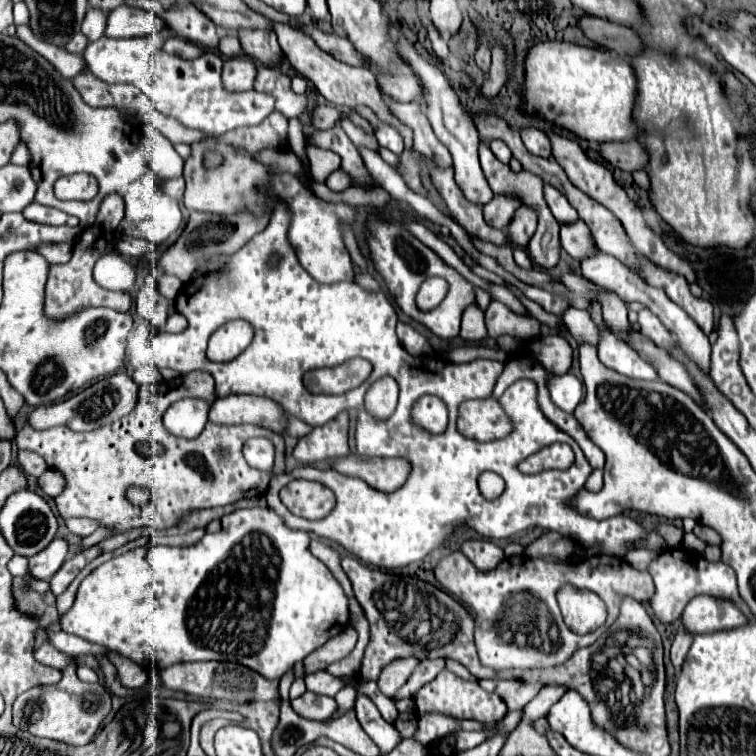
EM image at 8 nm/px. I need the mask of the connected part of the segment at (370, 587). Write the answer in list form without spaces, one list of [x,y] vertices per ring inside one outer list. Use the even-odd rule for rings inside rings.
[[[352,556],[342,558],[342,568],[348,574],[354,588],[354,596],[364,608],[364,614],[370,622],[370,642],[366,646],[364,660],[358,672],[362,680],[378,680],[384,666],[388,666],[392,660],[408,656],[414,656],[418,660],[452,658],[458,660],[462,666],[466,666],[476,678],[498,676],[496,670],[482,666],[482,662],[478,660],[474,644],[474,618],[450,594],[432,588],[430,590],[432,596],[426,596],[422,604],[422,598],[420,596],[416,598],[410,588],[410,576],[396,576],[380,570],[370,570]],[[448,626],[456,626],[454,632],[452,630],[448,632]]]

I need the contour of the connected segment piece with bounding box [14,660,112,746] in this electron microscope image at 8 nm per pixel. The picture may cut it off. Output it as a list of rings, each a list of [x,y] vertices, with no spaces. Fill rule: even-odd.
[[[72,660],[62,674],[68,674],[68,686],[64,692],[64,676],[54,686],[40,686],[34,694],[28,690],[14,702],[14,726],[28,730],[34,736],[68,742],[68,744],[88,744],[98,732],[102,720],[112,710],[112,700],[102,684],[86,684],[76,678],[76,660]]]

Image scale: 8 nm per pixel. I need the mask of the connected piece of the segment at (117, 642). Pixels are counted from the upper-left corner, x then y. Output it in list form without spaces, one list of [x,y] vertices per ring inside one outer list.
[[[244,508],[244,510],[234,510],[232,514],[222,516],[222,528],[218,532],[206,534],[200,542],[194,546],[152,546],[146,544],[142,548],[130,550],[126,554],[120,554],[102,566],[98,566],[92,574],[88,574],[76,594],[74,606],[60,618],[62,630],[70,634],[78,634],[80,638],[86,638],[90,642],[102,644],[130,660],[134,660],[140,666],[152,666],[154,670],[166,668],[170,664],[178,662],[196,662],[196,660],[228,660],[228,662],[238,662],[244,664],[258,674],[262,674],[268,680],[280,680],[282,674],[294,666],[296,662],[302,662],[312,650],[322,646],[326,640],[332,636],[340,634],[348,626],[348,598],[338,584],[338,580],[332,576],[326,564],[322,564],[312,552],[310,552],[310,534],[302,530],[292,530],[284,524],[284,520],[274,514],[270,508]]]

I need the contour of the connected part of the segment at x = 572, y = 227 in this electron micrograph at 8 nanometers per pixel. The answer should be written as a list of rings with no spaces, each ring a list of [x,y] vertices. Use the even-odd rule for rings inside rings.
[[[582,218],[576,220],[574,224],[560,226],[560,244],[576,260],[580,260],[584,254],[588,254],[588,250],[592,248],[592,238],[590,238],[590,230],[582,222]]]

